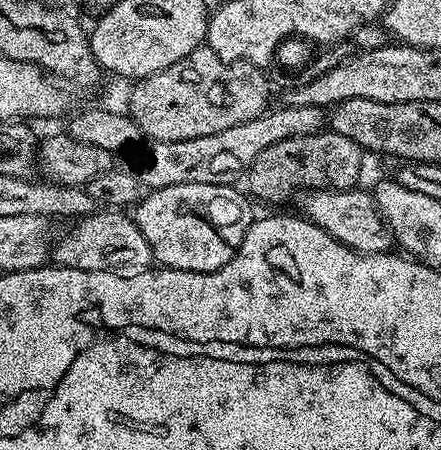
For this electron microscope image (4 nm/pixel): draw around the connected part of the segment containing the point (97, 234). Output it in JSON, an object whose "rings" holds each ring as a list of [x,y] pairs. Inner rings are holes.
{"rings":[[[100,209],[95,215],[75,220],[64,236],[55,240],[51,258],[59,266],[83,271],[116,271],[117,269],[148,269],[153,266],[152,250],[138,229],[135,218],[120,209]]]}

